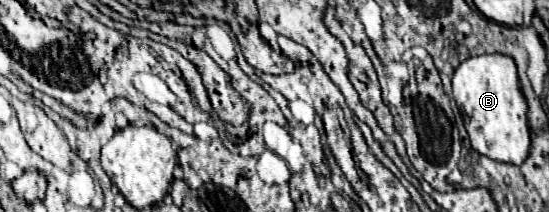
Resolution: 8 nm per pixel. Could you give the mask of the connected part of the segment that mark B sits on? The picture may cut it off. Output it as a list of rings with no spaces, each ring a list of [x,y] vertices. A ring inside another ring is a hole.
[[[489,53],[465,59],[453,75],[453,99],[461,111],[473,149],[501,163],[521,165],[531,147],[527,101],[519,85],[517,65],[509,55]]]

